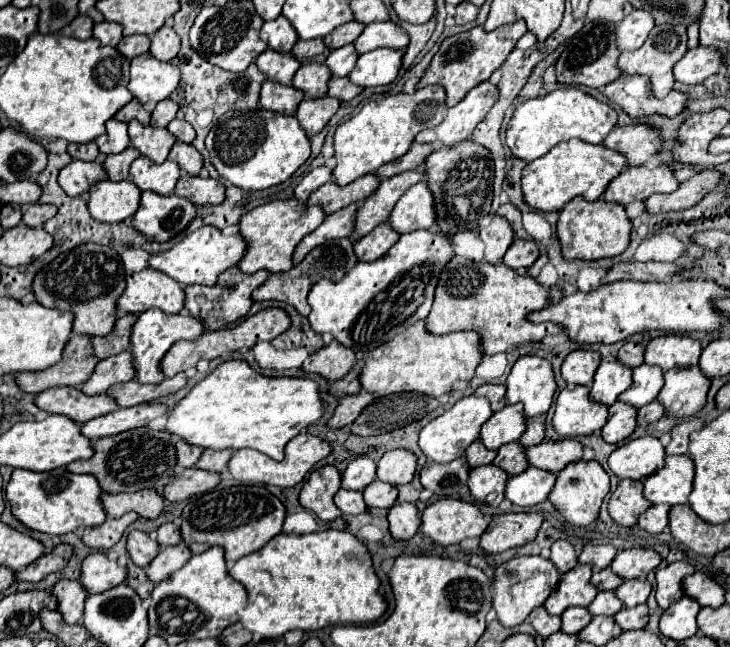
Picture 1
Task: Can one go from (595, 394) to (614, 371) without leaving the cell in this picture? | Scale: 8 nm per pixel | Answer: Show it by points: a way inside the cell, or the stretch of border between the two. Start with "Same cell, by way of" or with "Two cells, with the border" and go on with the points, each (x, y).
Same cell, by way of (594, 393)

